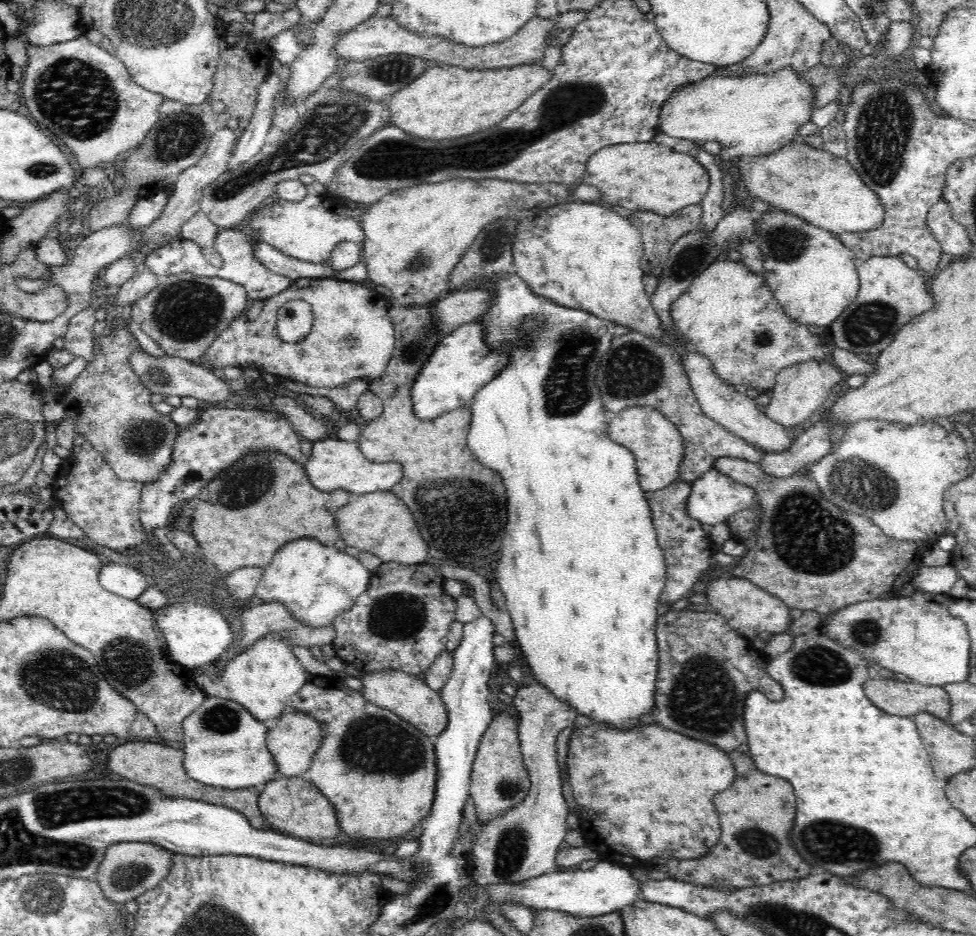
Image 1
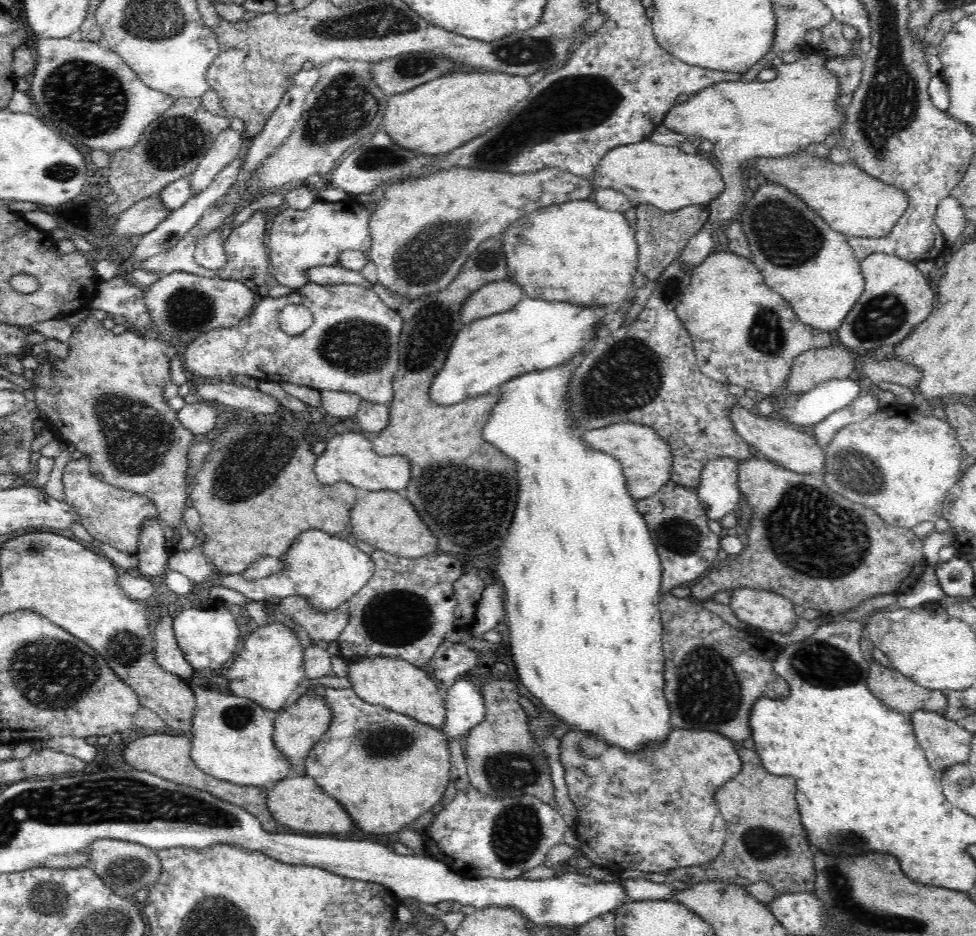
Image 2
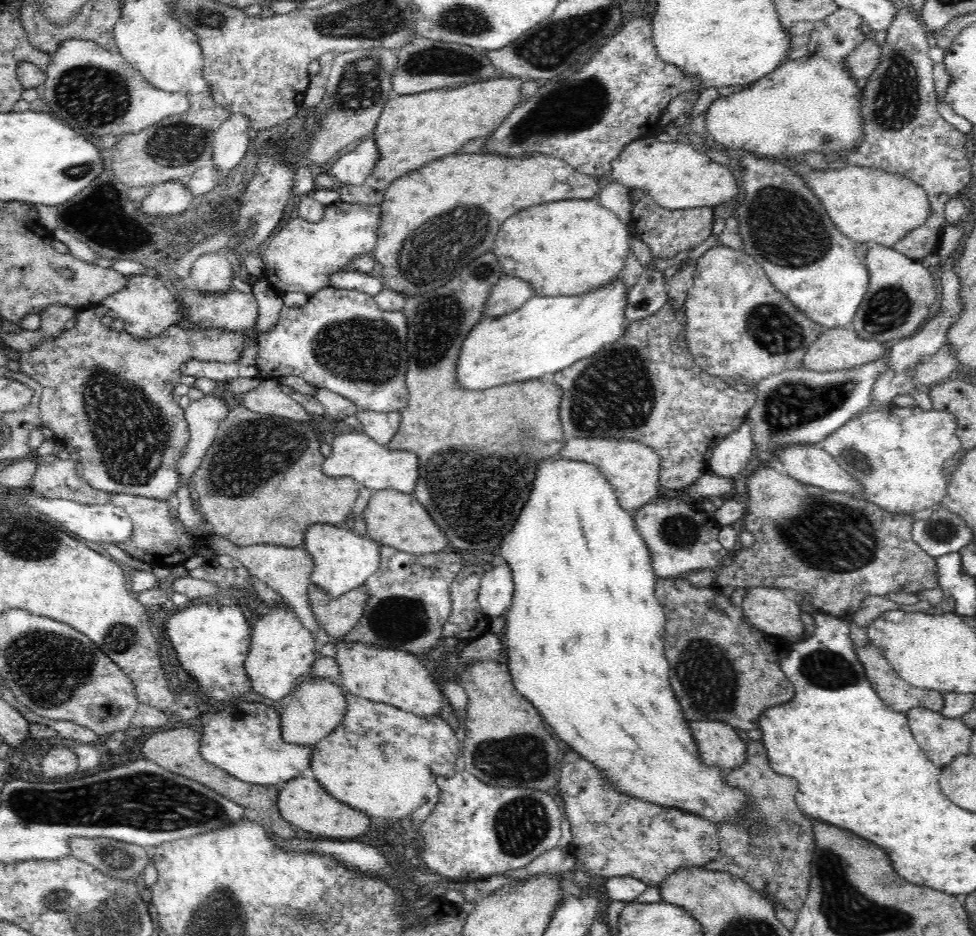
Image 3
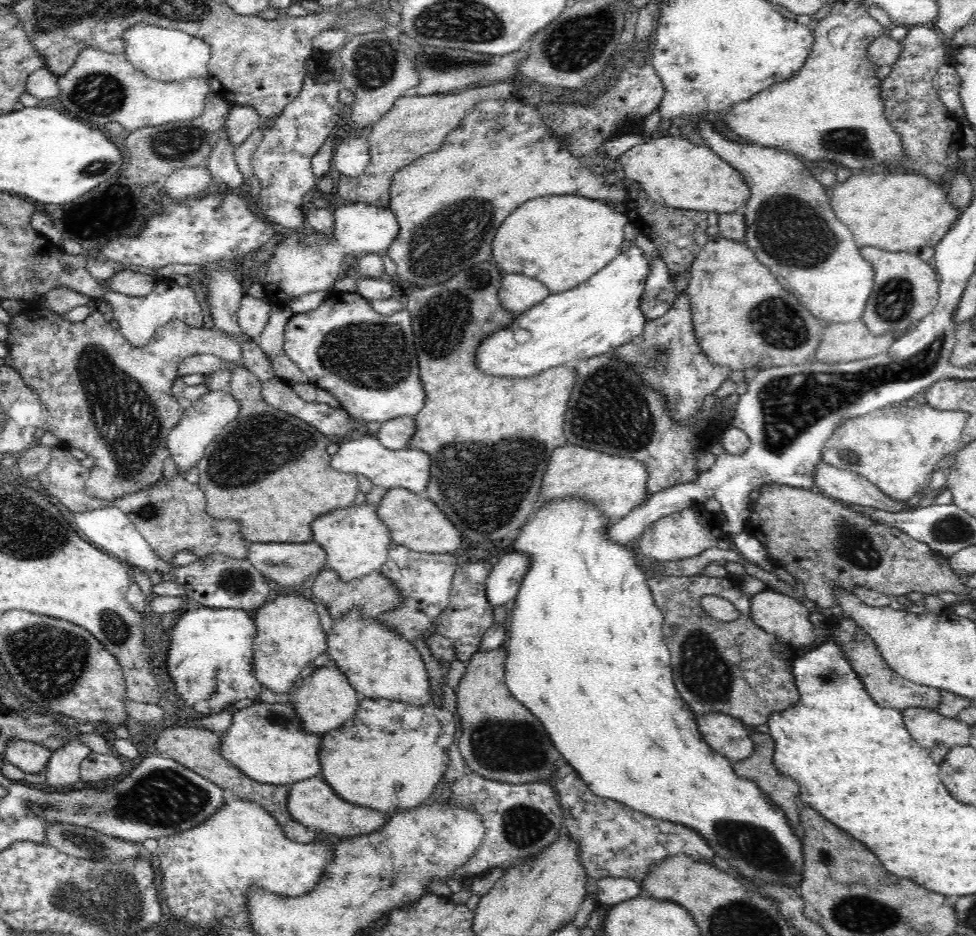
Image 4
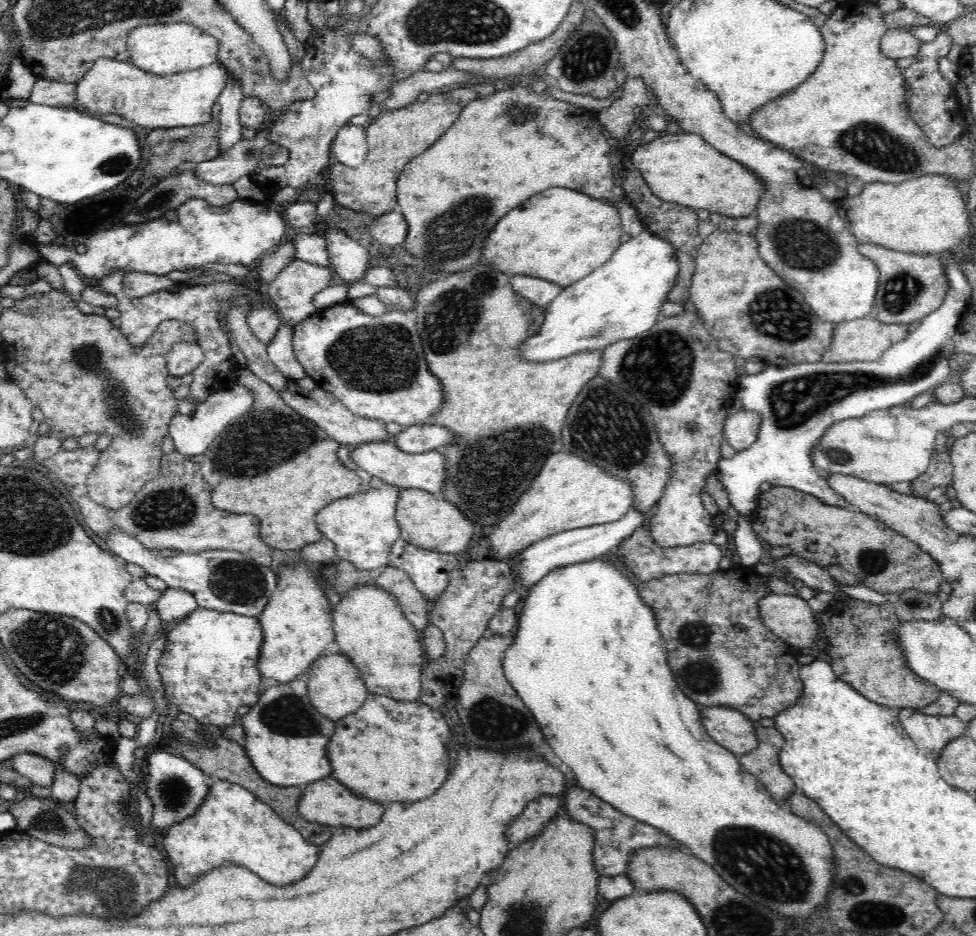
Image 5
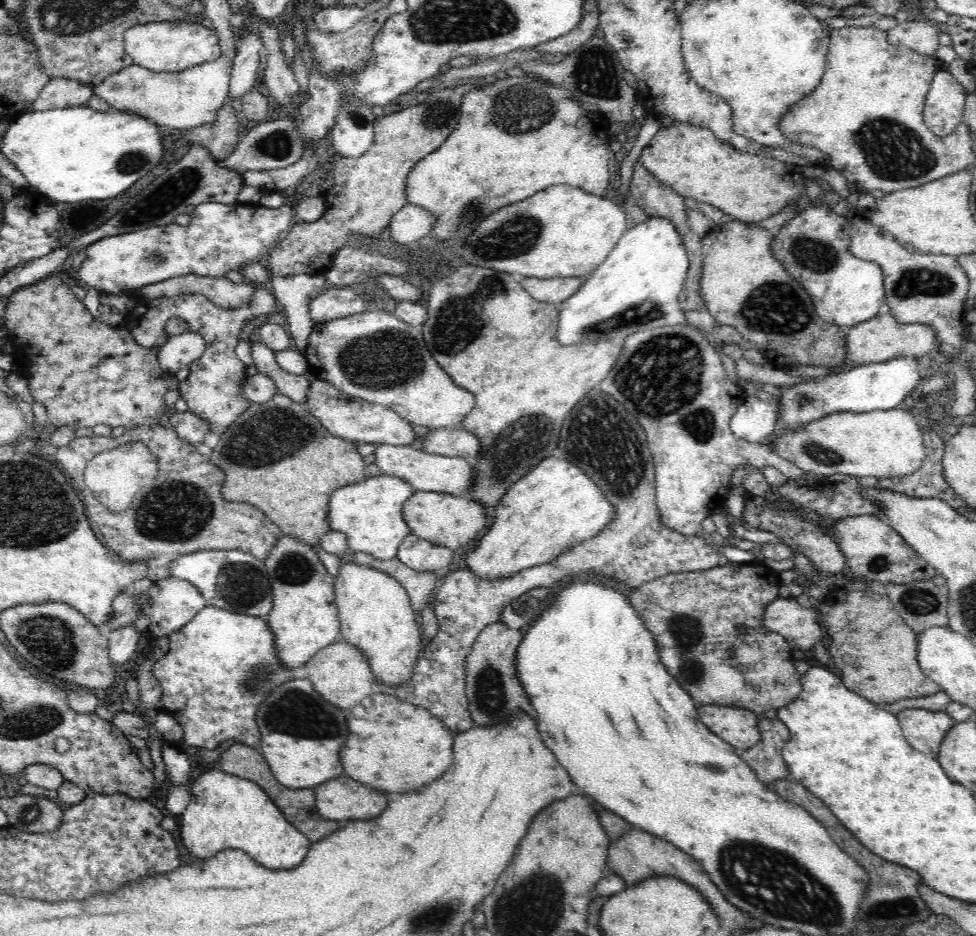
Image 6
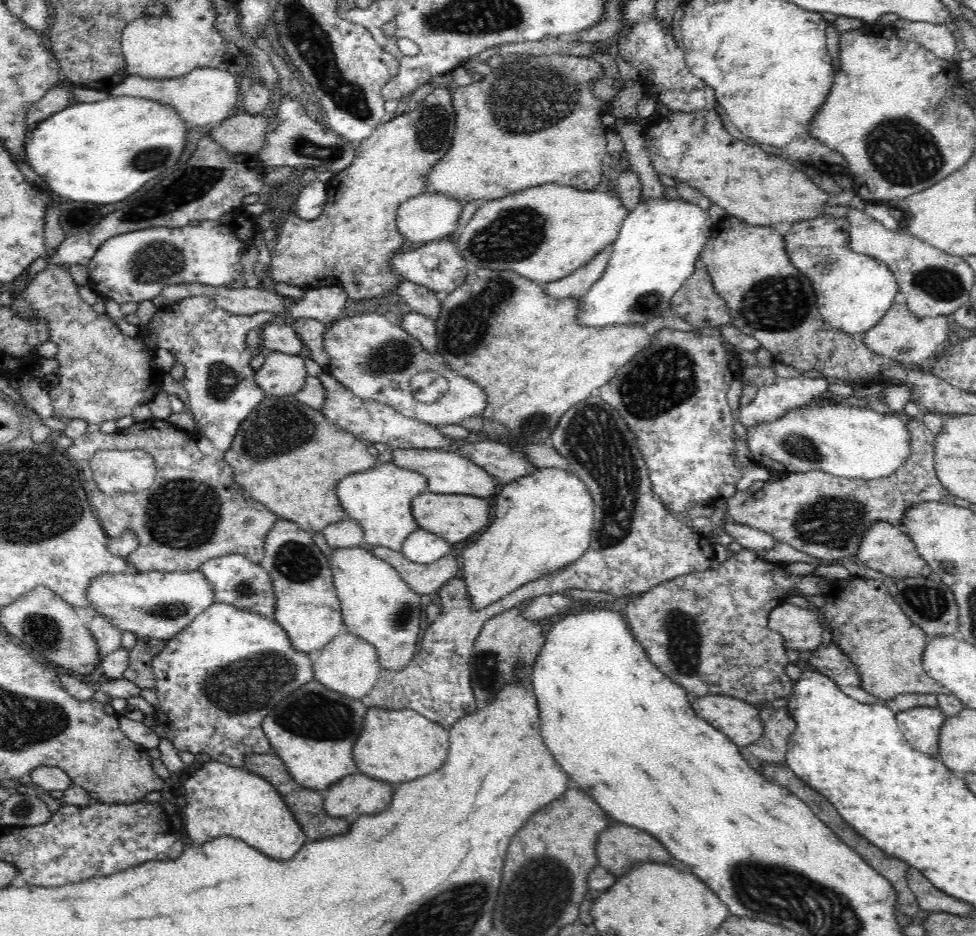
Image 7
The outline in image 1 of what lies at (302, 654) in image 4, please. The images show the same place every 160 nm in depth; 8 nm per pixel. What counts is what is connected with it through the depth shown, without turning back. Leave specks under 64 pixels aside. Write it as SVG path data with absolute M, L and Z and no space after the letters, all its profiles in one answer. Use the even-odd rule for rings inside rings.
M278 634L259 638L250 648L239 653L225 666L220 678L217 698L241 704L260 722L273 723L284 712L284 706L304 686L307 672L302 667L292 647Z

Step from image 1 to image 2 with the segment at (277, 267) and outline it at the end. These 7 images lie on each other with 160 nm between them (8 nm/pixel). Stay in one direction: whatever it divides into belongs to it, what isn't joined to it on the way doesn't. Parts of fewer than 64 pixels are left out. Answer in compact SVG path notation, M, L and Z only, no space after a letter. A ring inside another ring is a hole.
M339 264L320 265L307 270L307 280L310 283L319 285L341 285L355 284L368 289L372 289L374 284L370 283L362 275L360 271L346 270Z

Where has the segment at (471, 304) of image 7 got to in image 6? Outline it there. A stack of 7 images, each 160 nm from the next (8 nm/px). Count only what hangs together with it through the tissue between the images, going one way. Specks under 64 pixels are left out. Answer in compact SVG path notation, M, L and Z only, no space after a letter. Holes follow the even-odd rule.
M464 266L464 268L458 268L456 272L452 272L450 276L446 276L446 278L434 280L430 284L428 292L426 292L428 294L426 306L428 318L421 326L428 351L434 356L436 362L442 367L442 370L445 370L446 374L450 375L456 386L461 386L464 390L471 392L475 396L476 404L464 417L461 428L478 437L478 440L480 440L480 450L477 458L467 459L473 468L475 479L472 482L472 488L467 490L468 494L464 494L463 496L470 496L472 500L478 500L477 503L482 504L484 508L490 508L490 506L495 508L498 506L500 500L502 500L502 496L510 490L510 486L514 486L514 482L518 482L520 478L524 478L538 462L550 457L552 449L558 446L561 428L566 415L577 406L577 402L580 402L587 392L590 392L600 381L603 381L607 377L610 369L613 368L618 357L622 356L622 350L624 350L623 342L618 344L610 340L596 340L596 342L582 342L580 344L572 344L572 346L562 346L557 341L556 336L559 319L558 306L532 298L519 281L516 282L510 276L514 275L512 273L504 274L504 272L496 272L496 270L490 270L490 268L480 268L480 266Z

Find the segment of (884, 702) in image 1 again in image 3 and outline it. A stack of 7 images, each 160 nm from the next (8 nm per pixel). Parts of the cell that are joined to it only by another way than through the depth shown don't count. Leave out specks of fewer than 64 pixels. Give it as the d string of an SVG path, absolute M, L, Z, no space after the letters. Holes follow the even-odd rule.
M869 643L865 647L856 647L855 651L871 686L890 710L906 713L911 708L922 706L941 712L942 692L911 686L893 670L882 649Z

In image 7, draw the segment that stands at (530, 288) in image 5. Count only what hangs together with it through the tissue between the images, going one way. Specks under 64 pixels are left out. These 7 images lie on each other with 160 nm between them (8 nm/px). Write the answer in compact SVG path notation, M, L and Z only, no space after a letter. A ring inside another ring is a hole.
M608 244L598 256L594 256L582 268L578 268L560 280L542 284L545 293L554 298L581 298L594 282L605 273L612 253L613 244Z

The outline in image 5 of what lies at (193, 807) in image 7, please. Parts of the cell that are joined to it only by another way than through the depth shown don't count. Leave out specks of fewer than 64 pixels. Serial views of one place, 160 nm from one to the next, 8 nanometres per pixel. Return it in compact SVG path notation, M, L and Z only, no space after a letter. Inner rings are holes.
M223 778L210 786L206 800L202 802L202 806L196 814L192 814L184 822L171 826L168 834L162 840L162 848L166 850L166 856L172 862L176 886L190 886L190 882L196 882L196 878L202 876L204 872L210 872L218 866L228 864L245 866L268 884L286 886L290 882L302 880L314 868L318 854L320 854L320 846L308 844L302 834L297 832L291 824L283 821L271 806L262 802L254 793L246 790L246 787L228 782Z

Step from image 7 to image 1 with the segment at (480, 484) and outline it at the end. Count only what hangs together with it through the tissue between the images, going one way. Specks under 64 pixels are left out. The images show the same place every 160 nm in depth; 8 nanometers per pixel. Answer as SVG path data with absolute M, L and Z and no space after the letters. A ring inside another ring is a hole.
M332 437L313 442L312 454L307 458L304 467L314 488L322 492L348 490L358 495L390 491L401 481L403 475L402 465L397 462L370 462L359 449L357 440L342 441Z

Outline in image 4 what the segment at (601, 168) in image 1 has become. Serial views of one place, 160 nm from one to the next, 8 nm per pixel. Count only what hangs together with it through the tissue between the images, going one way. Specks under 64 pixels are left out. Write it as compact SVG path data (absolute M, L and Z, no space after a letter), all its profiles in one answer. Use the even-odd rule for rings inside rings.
M664 136L617 157L623 166L626 180L640 182L650 199L671 208L698 210L719 214L742 211L750 198L750 189L744 177L718 158L706 146L696 146L682 138Z

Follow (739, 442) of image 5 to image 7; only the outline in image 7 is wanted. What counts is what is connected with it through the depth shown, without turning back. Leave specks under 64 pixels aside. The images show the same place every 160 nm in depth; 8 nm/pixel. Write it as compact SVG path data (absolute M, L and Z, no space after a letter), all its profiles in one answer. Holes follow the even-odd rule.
M807 374L794 378L778 378L771 385L762 385L758 387L758 391L754 399L746 406L740 406L739 421L745 428L754 428L760 426L764 422L772 422L782 418L782 414L786 414L788 410L811 402L824 400L826 394L829 394L828 385L830 380L825 376L816 374Z

